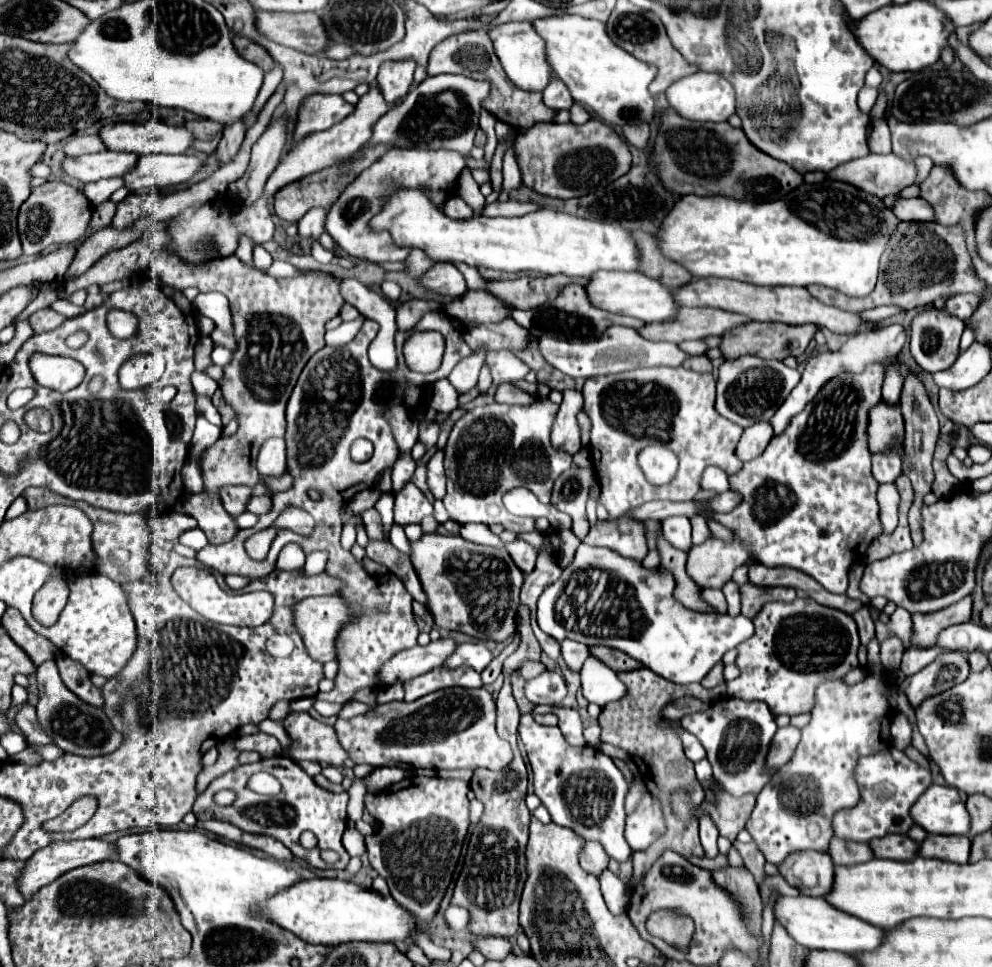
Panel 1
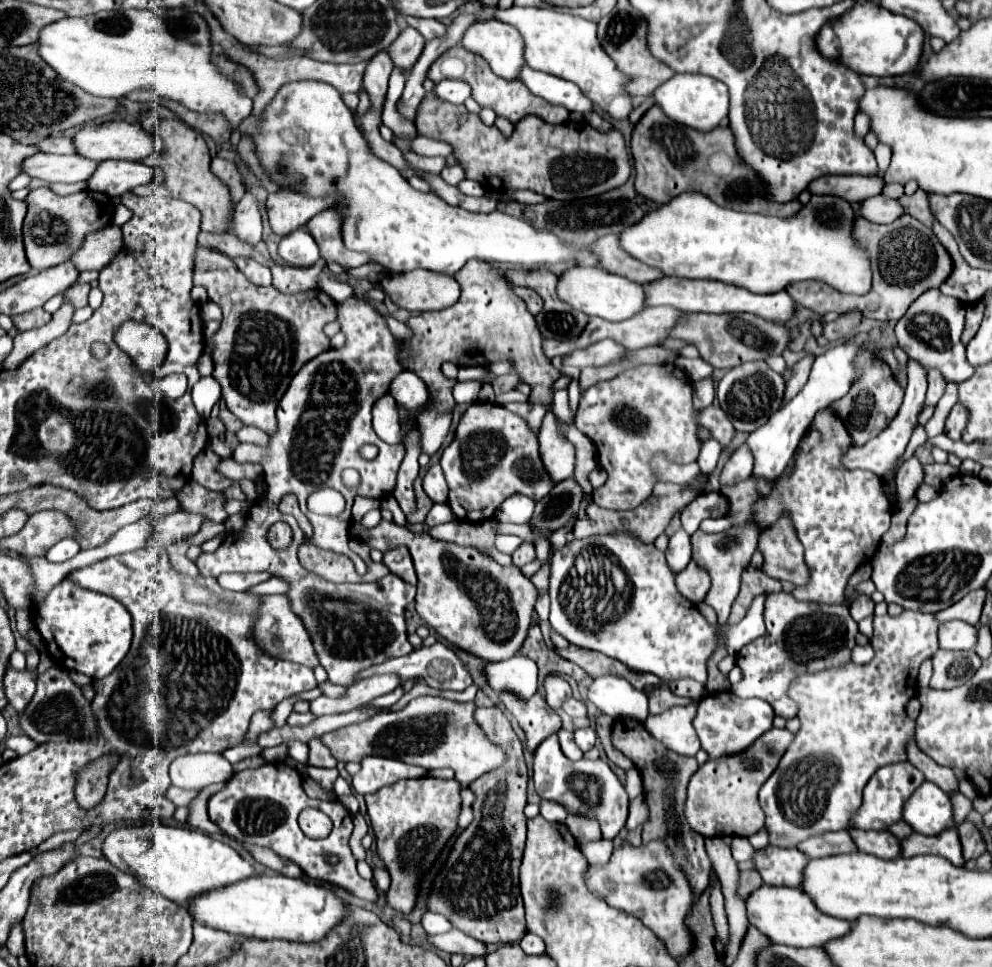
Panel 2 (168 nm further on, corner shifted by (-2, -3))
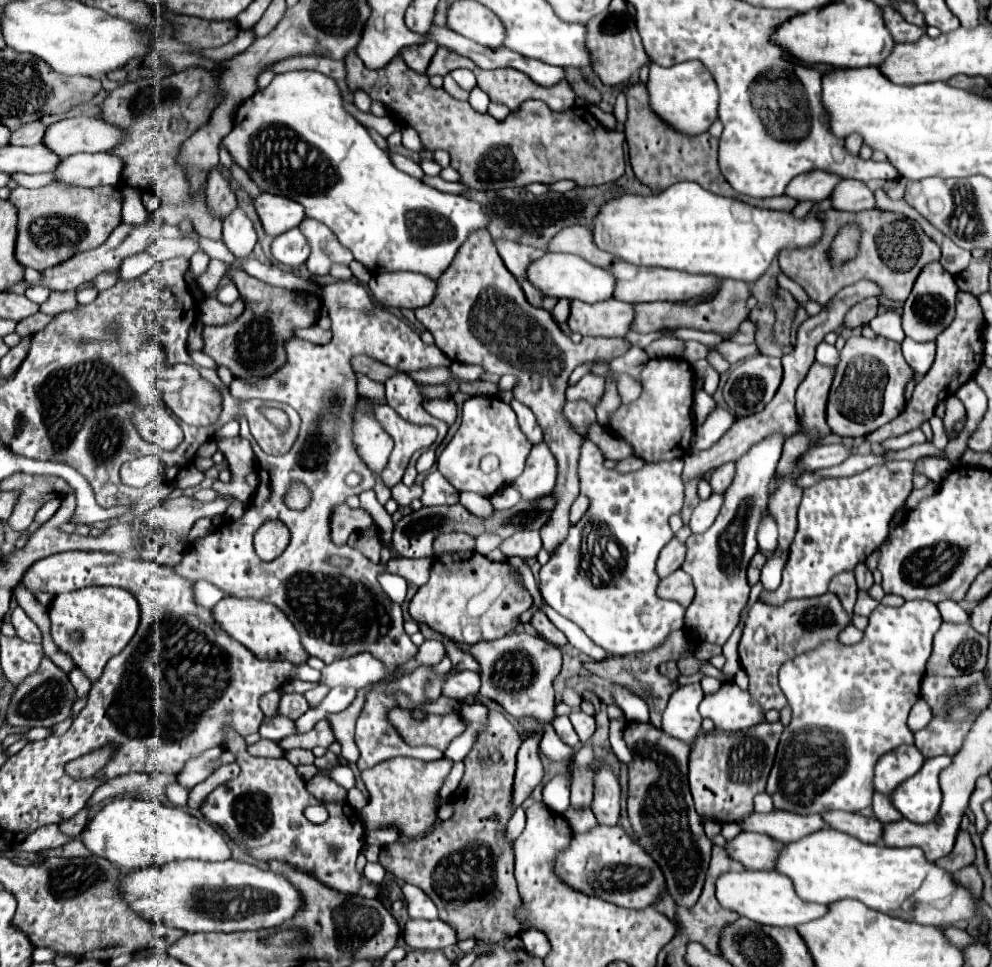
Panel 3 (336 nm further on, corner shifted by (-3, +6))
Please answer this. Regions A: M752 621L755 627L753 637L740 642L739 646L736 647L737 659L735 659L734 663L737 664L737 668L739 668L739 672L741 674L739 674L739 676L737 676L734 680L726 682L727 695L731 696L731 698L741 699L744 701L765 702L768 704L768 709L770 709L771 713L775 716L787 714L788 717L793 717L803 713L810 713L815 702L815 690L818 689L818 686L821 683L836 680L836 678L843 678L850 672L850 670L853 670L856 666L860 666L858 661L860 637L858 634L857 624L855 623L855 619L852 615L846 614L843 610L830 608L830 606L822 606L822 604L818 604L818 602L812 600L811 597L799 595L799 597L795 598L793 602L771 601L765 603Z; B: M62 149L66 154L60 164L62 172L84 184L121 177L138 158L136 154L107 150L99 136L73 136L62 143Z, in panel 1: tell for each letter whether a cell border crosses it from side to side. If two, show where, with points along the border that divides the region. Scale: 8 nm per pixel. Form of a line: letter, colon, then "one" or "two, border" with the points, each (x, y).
A: one
B: two, border (105, 148), (103, 151), (66, 156)

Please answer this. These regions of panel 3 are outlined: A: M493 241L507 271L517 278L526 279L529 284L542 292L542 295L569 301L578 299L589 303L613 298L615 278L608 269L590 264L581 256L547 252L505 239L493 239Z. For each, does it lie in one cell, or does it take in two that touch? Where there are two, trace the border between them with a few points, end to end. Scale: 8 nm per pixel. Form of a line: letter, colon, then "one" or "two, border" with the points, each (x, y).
A: two, border (545, 251), (526, 266), (522, 273), (522, 278)

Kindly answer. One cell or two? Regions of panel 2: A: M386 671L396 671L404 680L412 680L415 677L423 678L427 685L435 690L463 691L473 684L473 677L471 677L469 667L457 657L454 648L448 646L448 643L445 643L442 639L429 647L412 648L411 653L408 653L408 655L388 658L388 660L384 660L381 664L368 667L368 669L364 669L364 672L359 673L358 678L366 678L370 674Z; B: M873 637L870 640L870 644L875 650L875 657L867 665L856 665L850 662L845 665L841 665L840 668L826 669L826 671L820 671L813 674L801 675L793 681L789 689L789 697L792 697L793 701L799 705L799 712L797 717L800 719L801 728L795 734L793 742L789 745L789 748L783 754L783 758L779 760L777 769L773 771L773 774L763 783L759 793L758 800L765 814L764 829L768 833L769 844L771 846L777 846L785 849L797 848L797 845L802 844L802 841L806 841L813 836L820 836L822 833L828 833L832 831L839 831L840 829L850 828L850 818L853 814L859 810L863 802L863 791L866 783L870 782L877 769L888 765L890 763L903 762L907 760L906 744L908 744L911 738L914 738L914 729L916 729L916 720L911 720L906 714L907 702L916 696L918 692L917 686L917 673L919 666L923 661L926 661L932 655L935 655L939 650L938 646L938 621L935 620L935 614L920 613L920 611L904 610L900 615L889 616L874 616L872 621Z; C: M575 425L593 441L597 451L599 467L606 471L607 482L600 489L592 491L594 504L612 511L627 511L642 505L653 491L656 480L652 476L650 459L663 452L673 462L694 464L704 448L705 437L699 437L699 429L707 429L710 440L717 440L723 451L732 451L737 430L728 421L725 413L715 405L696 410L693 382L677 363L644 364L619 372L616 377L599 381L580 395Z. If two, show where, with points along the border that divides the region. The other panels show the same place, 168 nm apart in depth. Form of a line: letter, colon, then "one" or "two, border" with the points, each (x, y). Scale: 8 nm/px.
A: one
B: one
C: one

